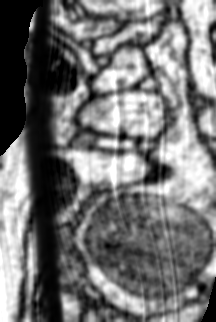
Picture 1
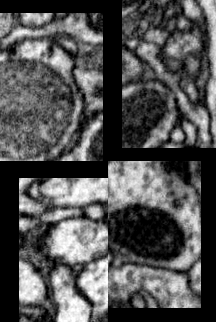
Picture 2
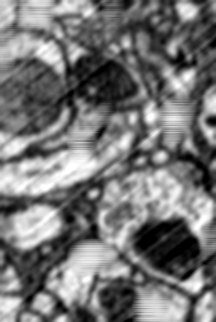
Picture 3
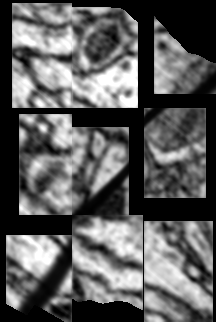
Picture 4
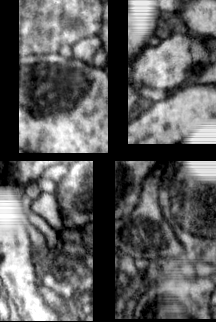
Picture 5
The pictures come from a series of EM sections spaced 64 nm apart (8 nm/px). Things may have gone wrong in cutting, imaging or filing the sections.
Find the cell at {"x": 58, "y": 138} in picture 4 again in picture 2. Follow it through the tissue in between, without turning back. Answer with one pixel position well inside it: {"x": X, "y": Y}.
{"x": 99, "y": 281}

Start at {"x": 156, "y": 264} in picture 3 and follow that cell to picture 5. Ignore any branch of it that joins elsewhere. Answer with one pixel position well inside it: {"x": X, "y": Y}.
{"x": 60, "y": 111}

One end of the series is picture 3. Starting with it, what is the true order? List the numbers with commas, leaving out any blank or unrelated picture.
3, 5, 2, 1, 4

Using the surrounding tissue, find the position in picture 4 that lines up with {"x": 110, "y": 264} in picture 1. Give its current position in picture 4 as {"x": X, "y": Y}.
{"x": 186, "y": 132}

